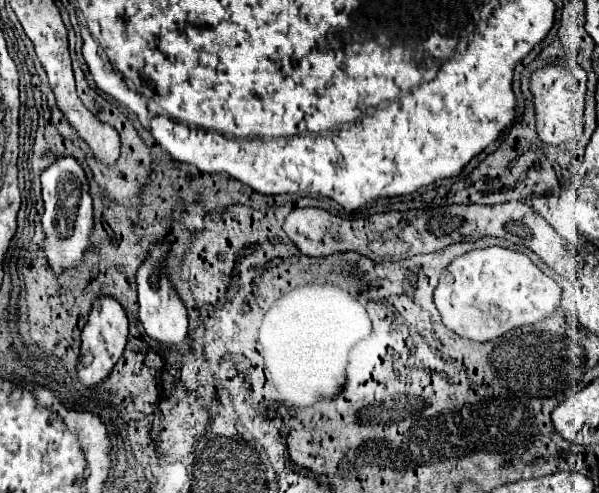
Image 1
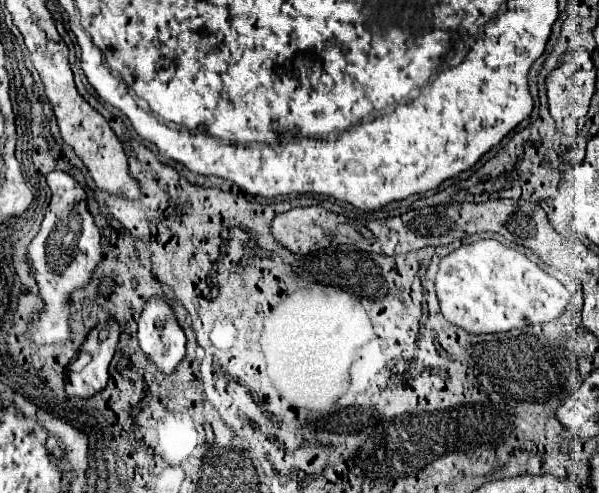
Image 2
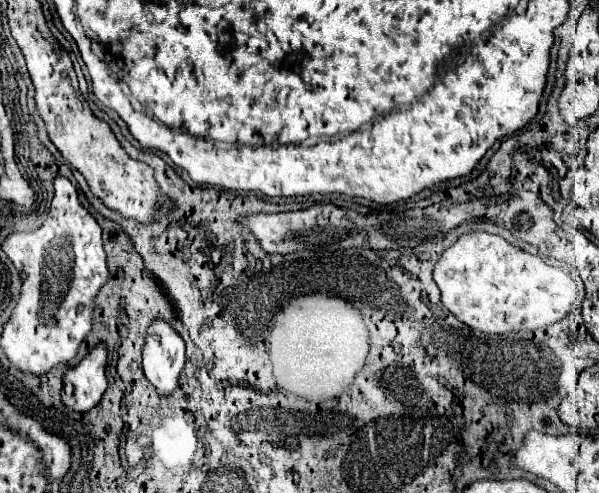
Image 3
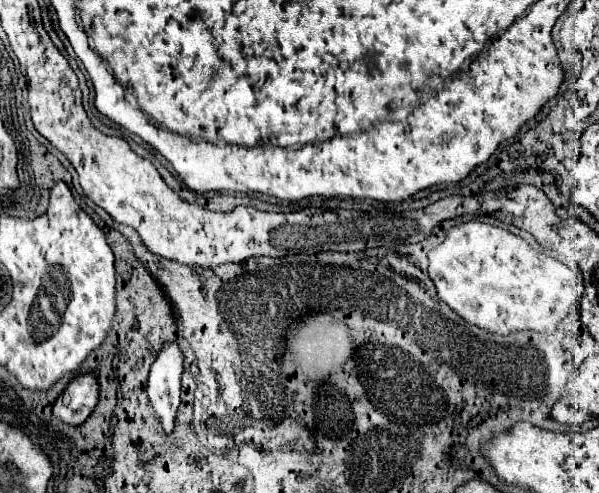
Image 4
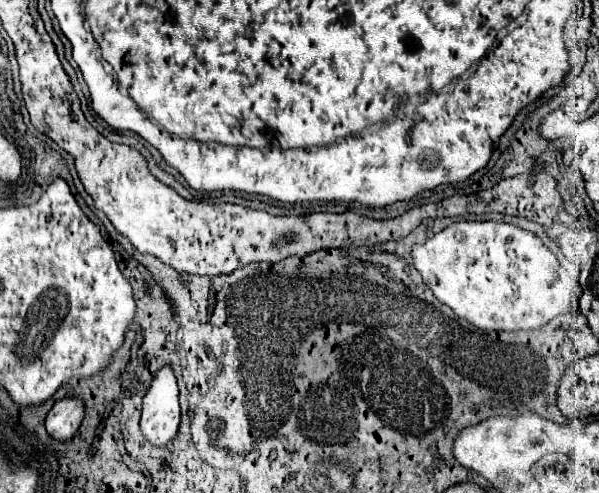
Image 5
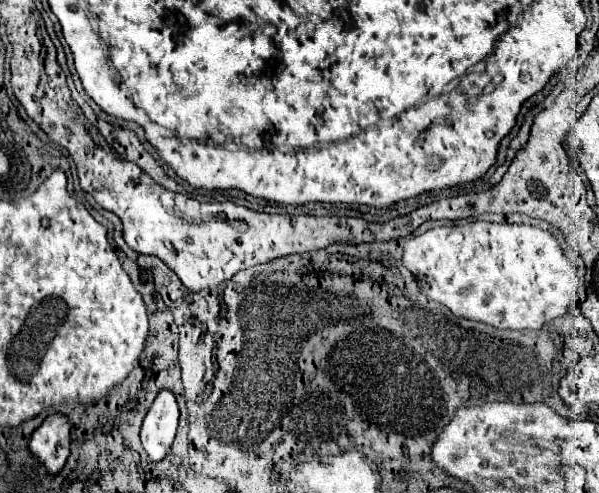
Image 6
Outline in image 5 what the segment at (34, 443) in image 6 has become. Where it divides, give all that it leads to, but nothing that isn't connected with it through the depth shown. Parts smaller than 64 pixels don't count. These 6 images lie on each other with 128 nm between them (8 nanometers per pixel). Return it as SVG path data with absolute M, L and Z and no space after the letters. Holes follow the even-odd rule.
M64 398L54 404L46 416L46 432L60 442L70 442L84 418L84 404L76 398Z

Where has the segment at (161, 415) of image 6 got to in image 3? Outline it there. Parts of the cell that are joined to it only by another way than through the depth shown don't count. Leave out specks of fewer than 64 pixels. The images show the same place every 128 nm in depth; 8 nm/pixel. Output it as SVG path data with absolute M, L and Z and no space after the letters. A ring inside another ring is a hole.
M156 320L148 328L142 368L146 380L156 388L160 396L170 396L180 380L180 372L186 362L186 346L180 334L164 320Z

